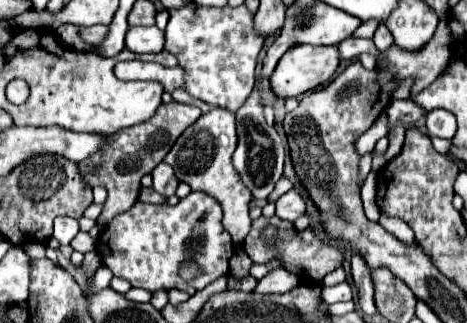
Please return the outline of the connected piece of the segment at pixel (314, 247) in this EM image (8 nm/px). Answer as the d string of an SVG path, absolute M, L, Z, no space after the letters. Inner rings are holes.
M261 216L259 220L253 222L251 232L245 238L245 252L255 264L265 264L265 262L271 262L271 260L279 260L285 270L297 274L301 278L301 284L307 284L307 286L317 284L319 278L333 272L343 262L343 252L337 246L333 246L331 242L321 240L311 230L299 232L299 230L295 230L295 226L291 222L279 220L277 216L273 216L273 218L263 218ZM265 226L277 226L277 246L265 246L265 242L261 242L261 230L265 230Z

